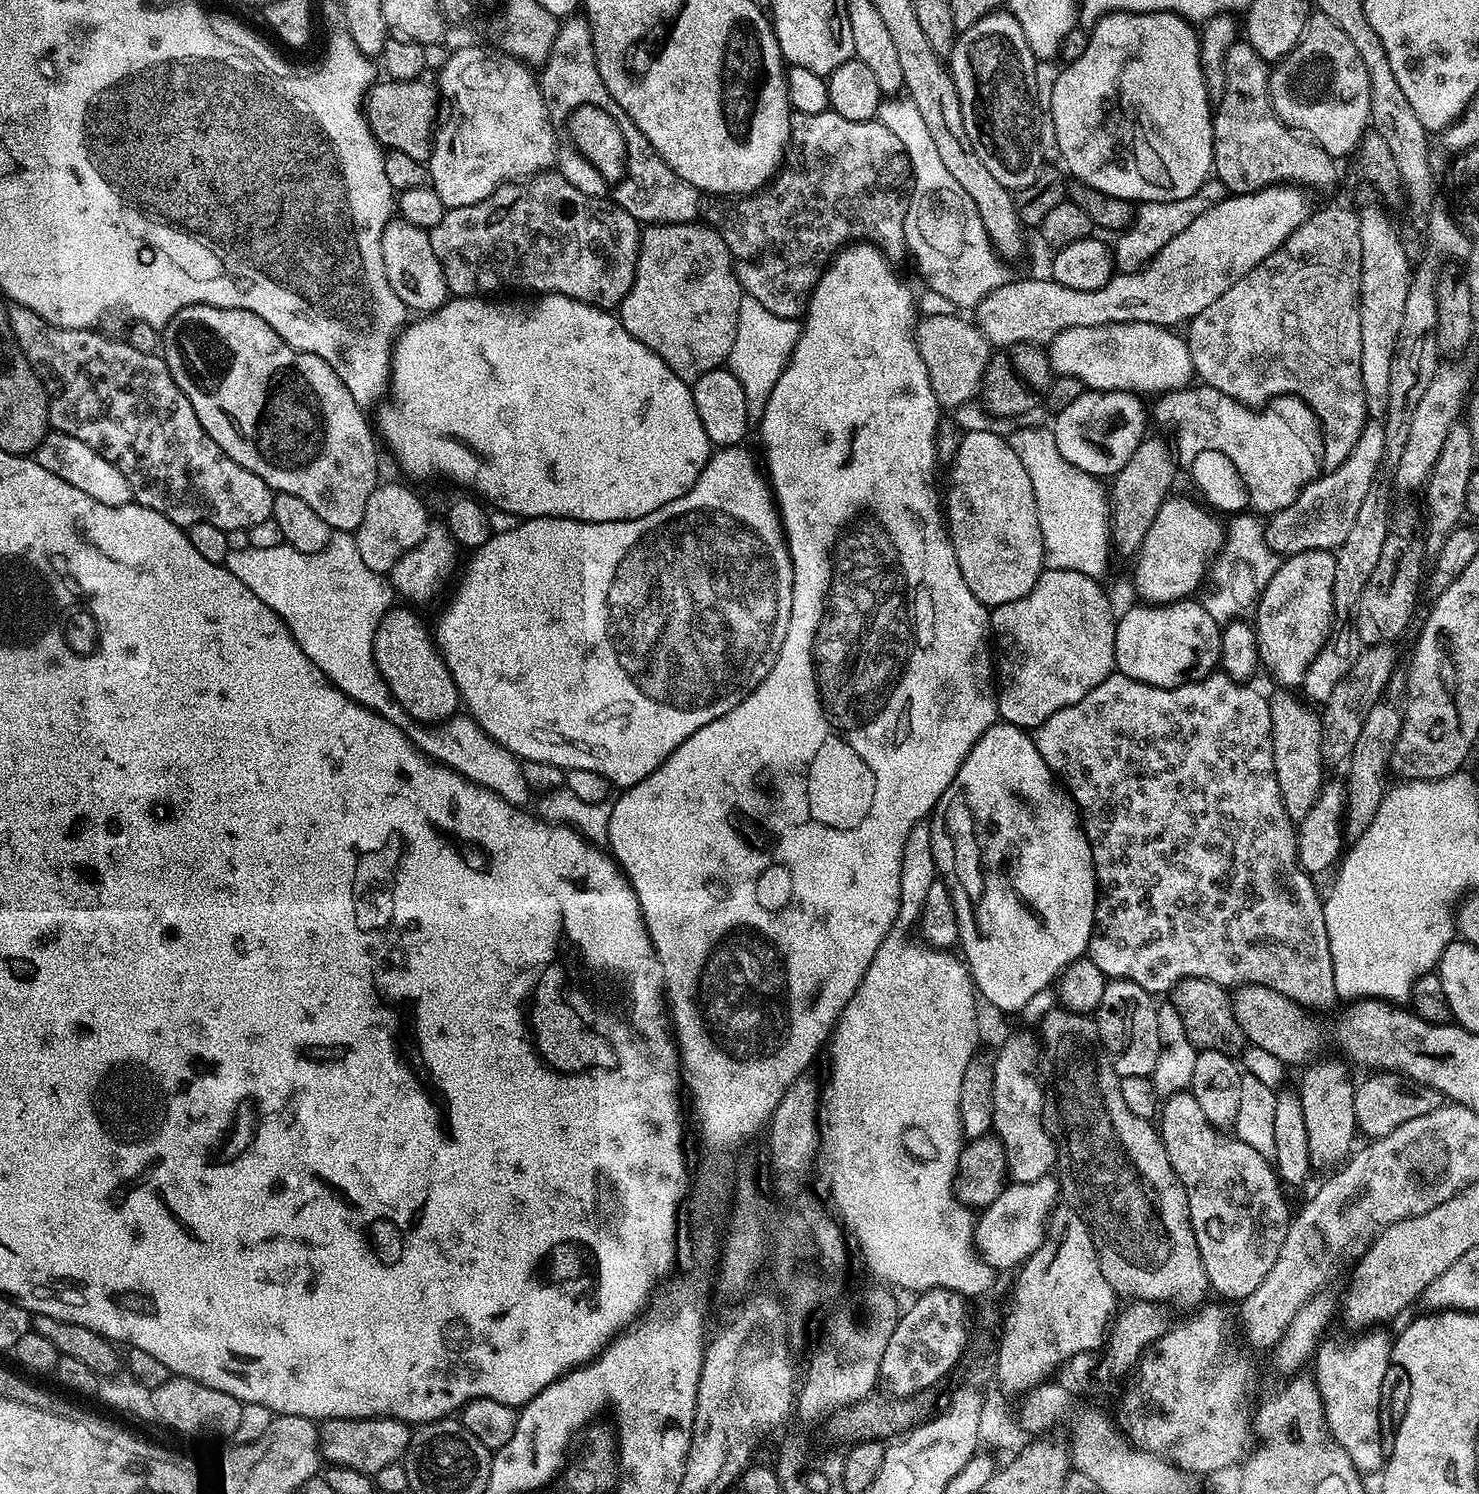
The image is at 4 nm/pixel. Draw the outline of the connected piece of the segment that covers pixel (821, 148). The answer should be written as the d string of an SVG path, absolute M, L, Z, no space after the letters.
M831 110L822 114L796 114L792 117L792 129L788 146L784 149L784 158L782 167L772 177L770 183L761 188L758 192L753 192L746 196L737 196L735 198L725 198L723 196L712 196L705 199L702 204L702 216L711 227L719 231L720 237L726 242L726 246L732 255L732 262L736 266L736 277L740 280L740 287L745 293L753 296L770 314L778 314L782 318L795 320L803 317L808 300L812 297L812 289L820 280L820 275L824 273L833 256L845 247L849 242L873 242L882 249L889 257L905 255L906 245L904 243L904 223L906 214L910 206L912 197L912 167L908 161L908 156L904 152L902 142L898 142L898 137L886 126L881 124L879 119L867 120L866 122L850 122L842 118L842 114Z

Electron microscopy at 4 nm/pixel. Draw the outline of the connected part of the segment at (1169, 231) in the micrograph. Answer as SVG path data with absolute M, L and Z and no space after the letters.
M1209 178L1197 192L1190 194L1190 198L1178 198L1174 202L1143 201L1135 209L1132 224L1115 237L1115 271L1117 273L1137 272L1158 254L1158 250L1162 250L1162 246L1166 246L1166 242L1170 242L1170 238L1182 234L1182 230L1186 230L1190 226L1190 222L1194 222L1194 218L1198 218L1198 214L1206 214L1206 210L1210 210L1210 206L1222 202L1225 195L1224 183L1215 178Z

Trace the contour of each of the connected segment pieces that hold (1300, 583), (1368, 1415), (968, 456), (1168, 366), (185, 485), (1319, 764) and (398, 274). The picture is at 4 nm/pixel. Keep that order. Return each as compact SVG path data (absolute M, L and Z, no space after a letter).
M1310 551L1299 552L1293 556L1281 559L1276 565L1274 578L1266 586L1266 590L1260 593L1258 603L1255 605L1256 620L1254 627L1256 629L1256 645L1263 671L1268 671L1278 683L1281 689L1294 690L1299 689L1303 682L1307 668L1323 644L1328 640L1333 627L1334 610L1334 568L1335 555L1332 552Z
M1364 1330L1361 1336L1352 1336L1349 1340L1321 1339L1314 1353L1314 1379L1332 1438L1350 1454L1354 1466L1364 1474L1379 1473L1386 1463L1386 1436L1384 1440L1380 1429L1380 1399L1384 1396L1384 1379L1392 1364L1393 1337L1378 1331L1382 1330Z
M985 431L964 432L956 455L951 457L952 481L946 492L946 523L952 538L954 554L958 558L958 570L970 586L970 594L991 610L1006 602L1028 596L1044 571L1044 543L1042 526L1038 526L1038 506L1034 502L1034 486L1030 486L1030 474L1009 446L1005 437Z
M1138 322L1078 326L1050 341L1046 360L1055 375L1057 372L1060 376L1081 380L1088 390L1137 394L1176 392L1189 387L1194 380L1188 341L1176 332L1179 331L1171 327Z
M19 306L13 307L10 315L18 346L22 350L22 354L26 354L30 366L36 371L40 381L44 383L44 389L48 395L49 425L57 432L70 434L70 438L78 438L78 442L86 442L86 446L90 446L98 454L102 454L102 458L106 458L106 462L114 462L114 466L118 466L118 470L122 470L122 474L126 474L126 482L130 482L130 490L135 503L146 506L150 510L158 510L163 516L170 518L170 522L174 522L179 528L185 530L191 524L210 522L210 526L218 526L223 532L229 532L230 530L253 528L258 526L258 522L272 519L272 507L274 506L272 487L266 482L262 482L262 478L258 478L258 474L250 474L250 470L238 466L238 462L234 462L234 458L227 456L222 450L222 446L218 446L218 442L214 442L214 438L210 438L210 434L204 432L202 422L198 422L198 414L194 414L194 406L190 406L190 398L186 398L186 394L182 394L178 382L174 382L163 355L156 353L155 356L152 352L143 352L142 349L135 348L134 345L127 344L124 340L111 340L110 337L103 336L100 330L59 328L38 318L38 314L34 314L32 310L26 310Z
M1280 695L1284 696L1274 696L1270 702L1275 777L1278 778L1279 793L1288 817L1299 824L1313 808L1324 785L1321 719L1290 697L1293 695Z
M399 218L389 220L382 234L382 262L386 266L386 278L390 278L394 294L398 294L404 305L416 314L436 312L450 299L448 283L434 255L434 246L430 246L428 234L429 229Z

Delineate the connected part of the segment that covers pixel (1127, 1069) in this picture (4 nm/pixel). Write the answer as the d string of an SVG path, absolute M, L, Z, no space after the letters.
M1108 980L1106 990L1102 992L1102 1002L1094 1013L1094 1019L1104 1049L1112 1057L1114 1070L1122 1076L1151 1077L1154 1066L1158 1062L1160 1039L1158 1038L1158 1004L1153 993L1142 990L1129 980Z

